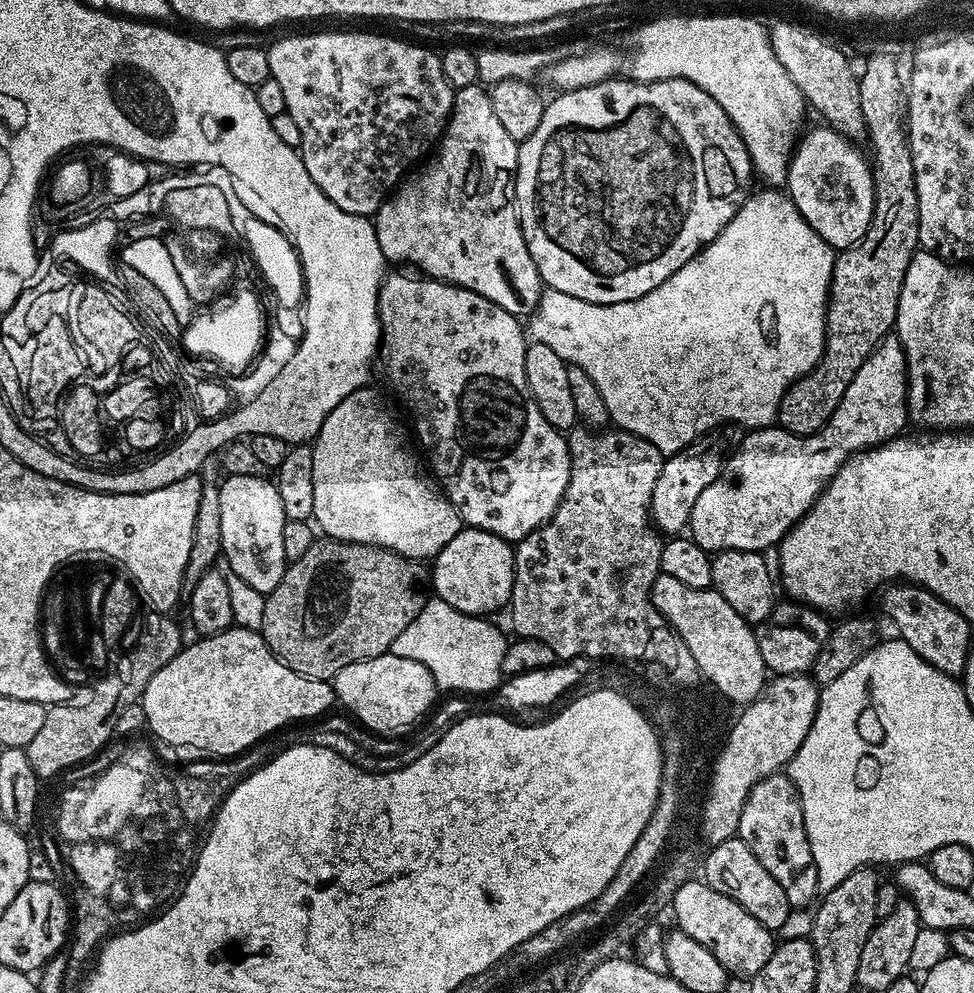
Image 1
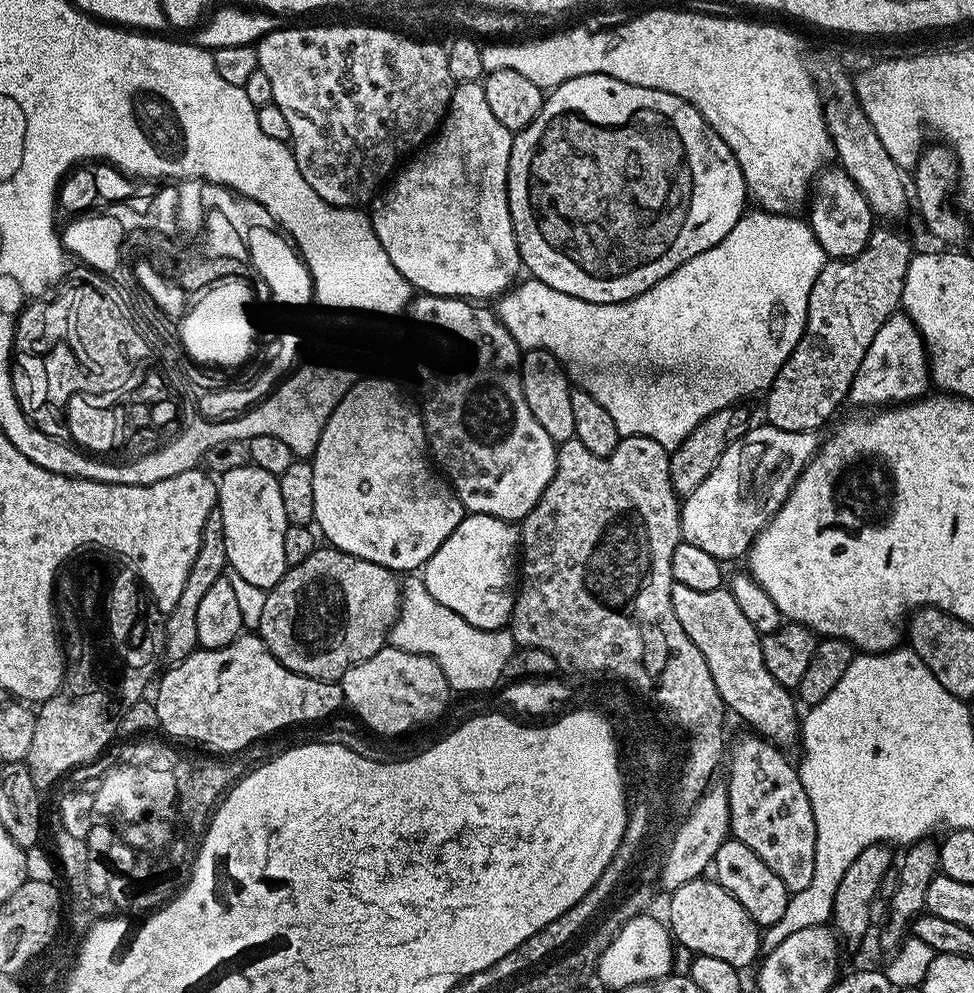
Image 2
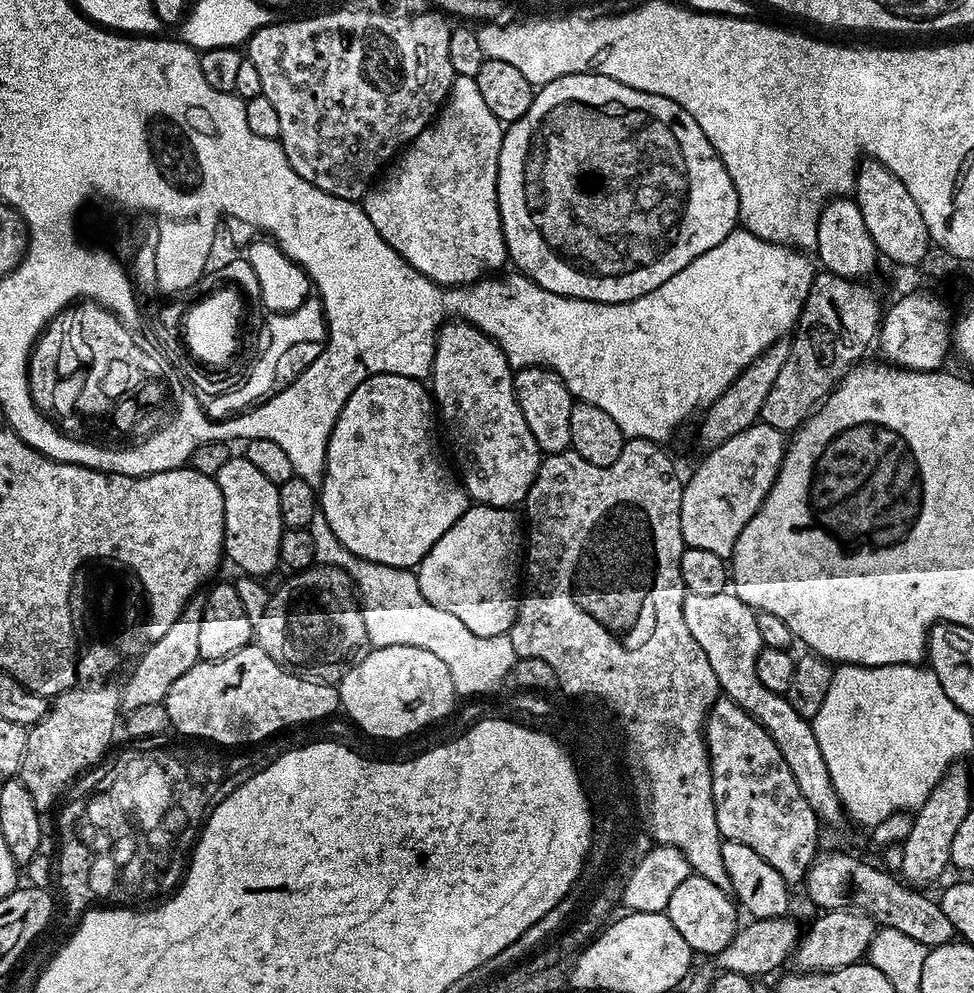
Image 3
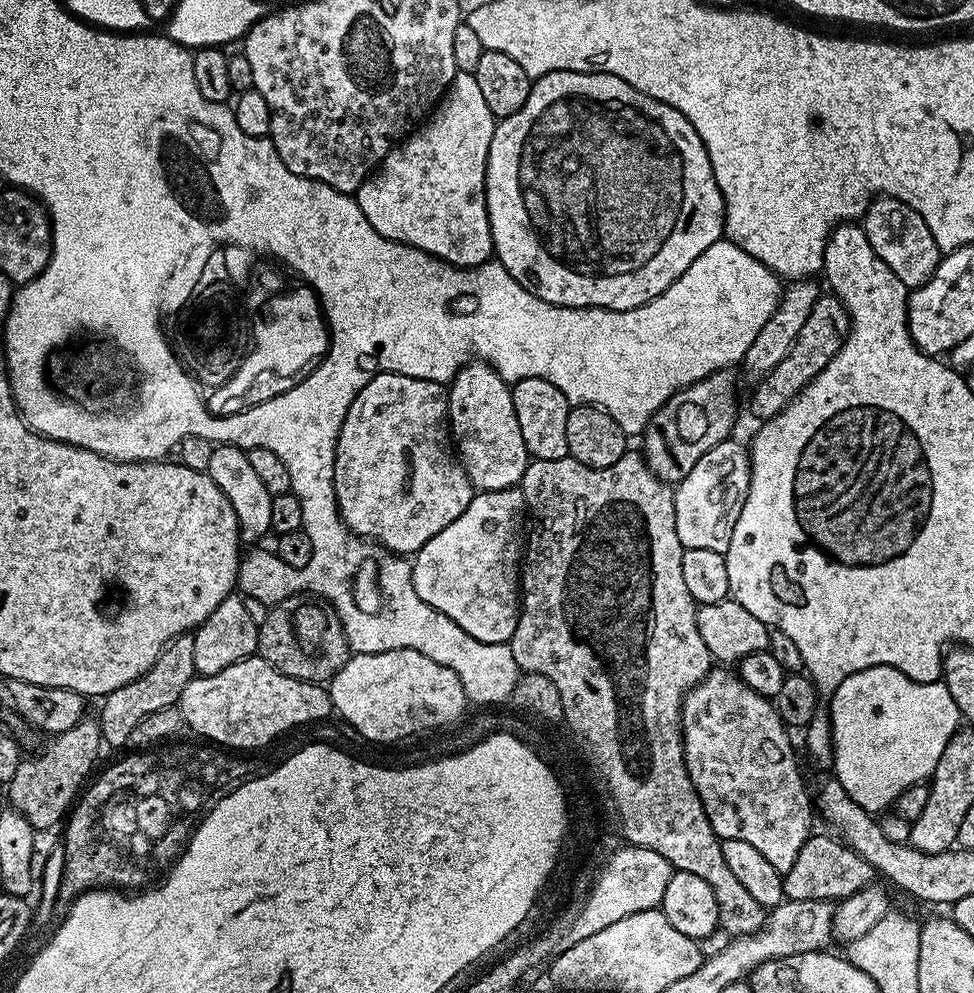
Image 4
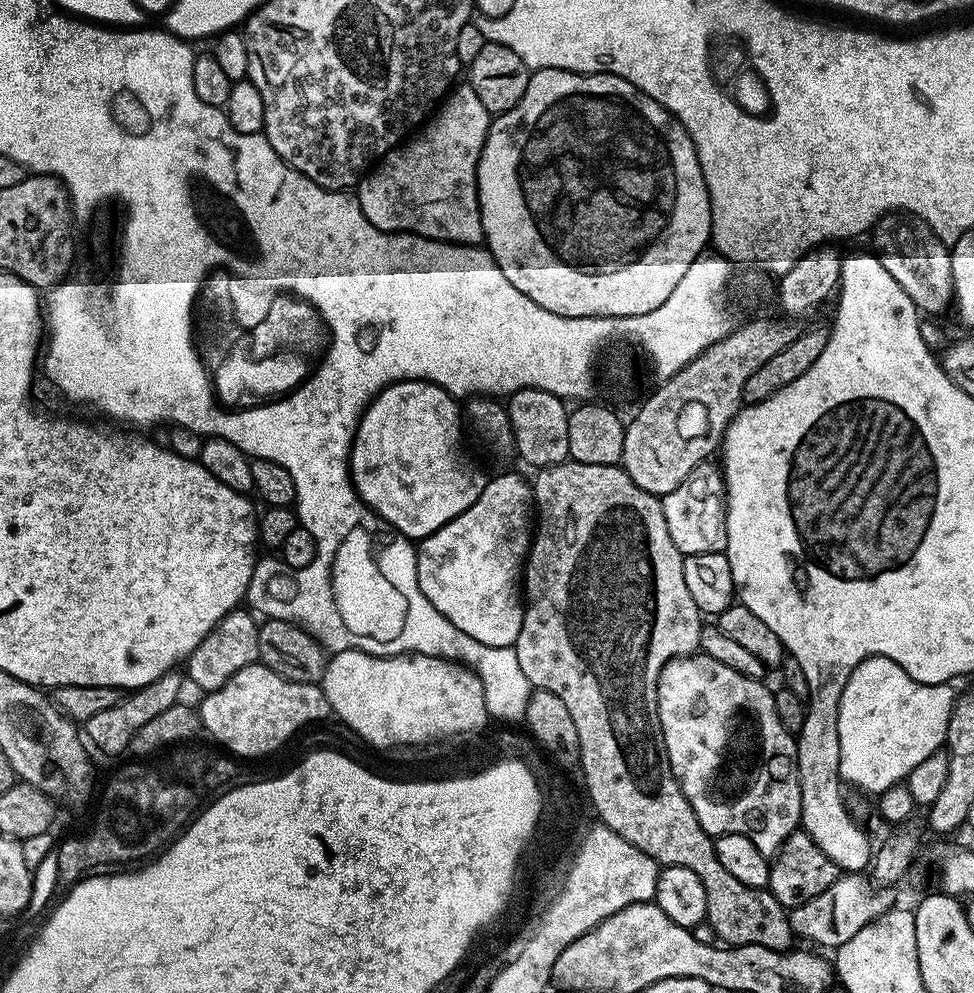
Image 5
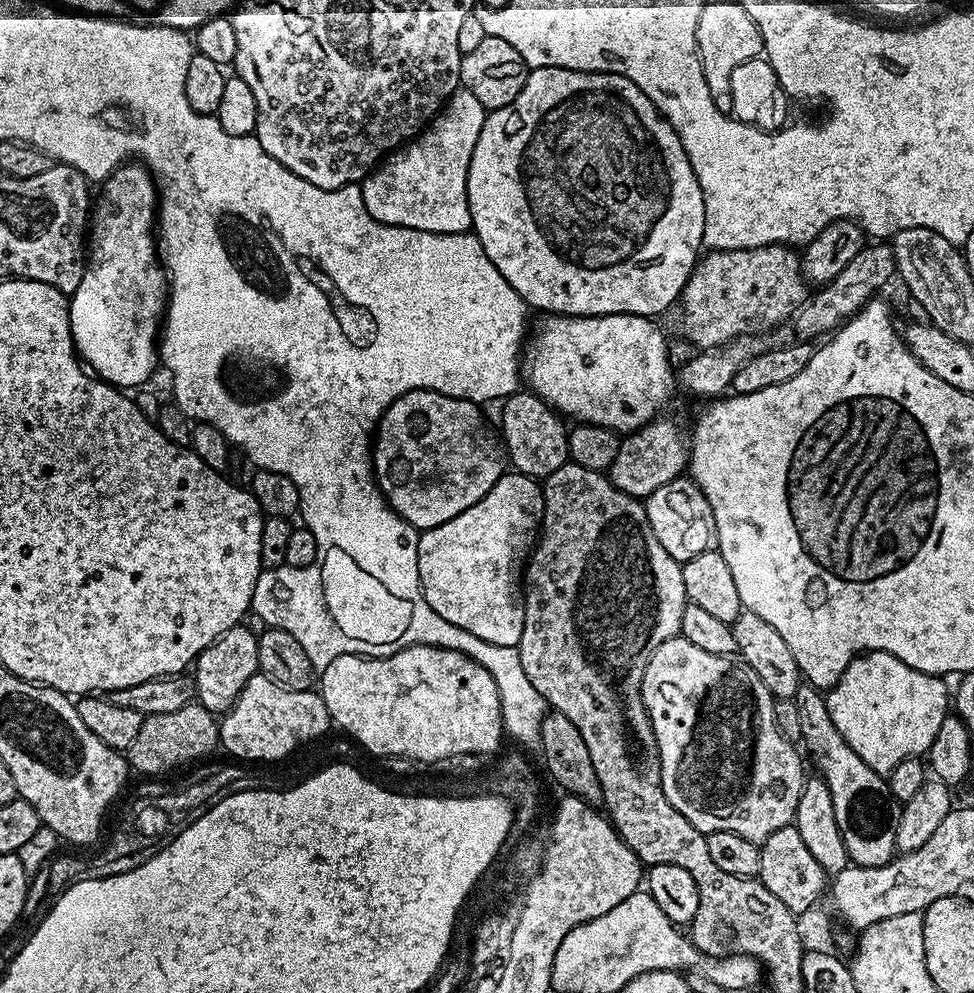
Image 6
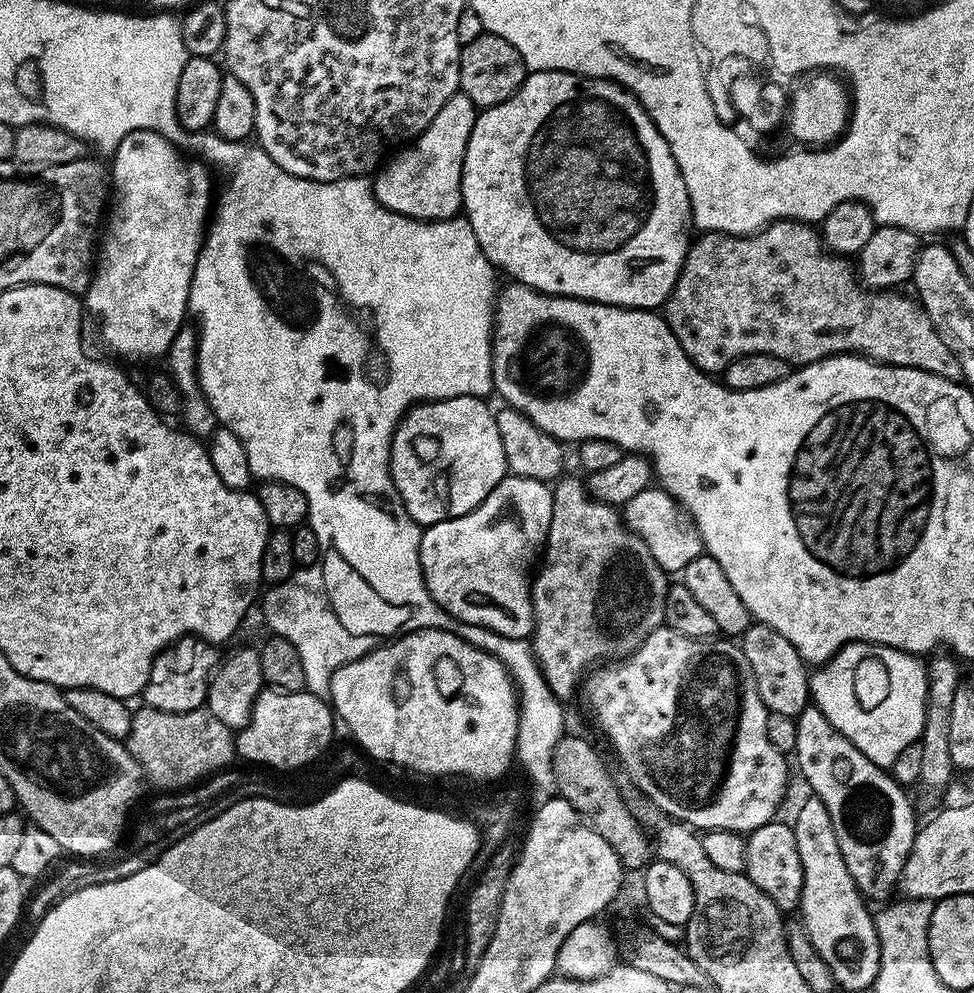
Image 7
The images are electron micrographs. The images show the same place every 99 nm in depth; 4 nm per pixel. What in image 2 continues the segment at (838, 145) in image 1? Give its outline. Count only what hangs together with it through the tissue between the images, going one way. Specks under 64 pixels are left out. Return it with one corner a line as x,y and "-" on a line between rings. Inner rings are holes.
828,166
815,177
810,188
810,208
812,204
812,233
818,238
825,257
847,258
857,256
866,246
874,227
874,217
862,190
839,166

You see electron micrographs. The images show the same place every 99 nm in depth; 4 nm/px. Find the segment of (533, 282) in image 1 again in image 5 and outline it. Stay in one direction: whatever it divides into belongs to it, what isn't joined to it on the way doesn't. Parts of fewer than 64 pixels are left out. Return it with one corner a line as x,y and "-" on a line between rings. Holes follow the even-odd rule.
467,82
460,83
445,95
431,119
411,139
380,157
375,167
361,179
355,189
354,195
356,201
360,203
362,214
366,214
368,221
378,230
413,232
416,236
444,240
447,244
476,246
483,241
484,231
476,189
476,171
482,146
486,142
490,114
486,106
482,106
478,94
474,94
472,85

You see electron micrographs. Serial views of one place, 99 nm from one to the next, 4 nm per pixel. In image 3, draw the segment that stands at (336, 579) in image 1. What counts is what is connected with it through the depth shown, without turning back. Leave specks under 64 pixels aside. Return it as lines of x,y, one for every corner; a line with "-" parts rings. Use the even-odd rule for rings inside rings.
313,566
287,578
289,580
269,598
260,617
255,617
254,642
289,672
295,672
306,680
319,680
321,684
339,685
340,679
370,651
366,622
362,622
360,601
352,578
341,569
323,566

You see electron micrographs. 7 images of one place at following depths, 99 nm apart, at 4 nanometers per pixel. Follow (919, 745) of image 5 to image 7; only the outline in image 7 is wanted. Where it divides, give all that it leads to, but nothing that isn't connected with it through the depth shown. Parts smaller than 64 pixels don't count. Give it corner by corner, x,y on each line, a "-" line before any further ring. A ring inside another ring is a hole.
860,640
847,644
811,673
811,703
870,762
890,766
906,746
924,734
928,678
925,665
916,660
913,653
885,644
863,644

